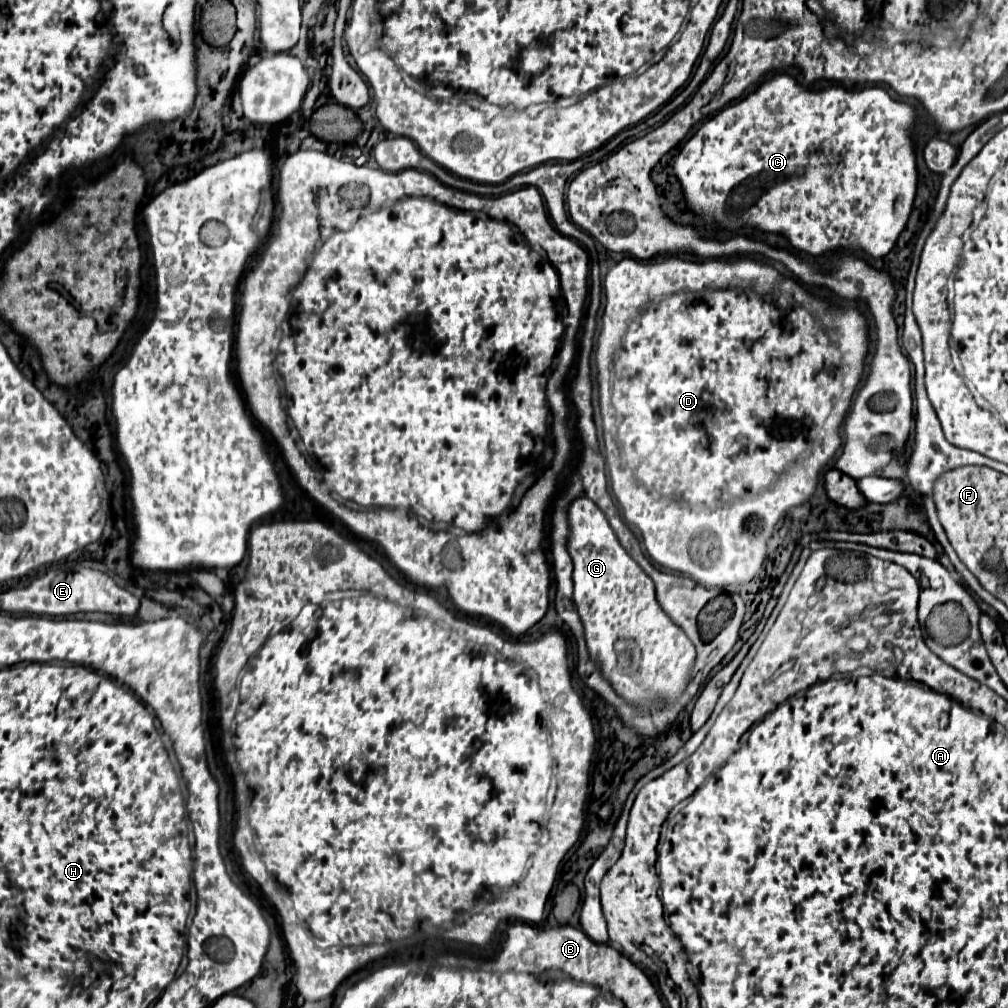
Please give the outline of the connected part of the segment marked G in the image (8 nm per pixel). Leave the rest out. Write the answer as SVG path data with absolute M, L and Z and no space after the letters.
M580 497L570 505L568 511L570 521L570 541L568 551L574 561L574 603L578 607L580 619L586 629L586 643L590 657L600 663L604 677L612 683L616 693L634 703L636 707L650 707L654 701L674 701L680 697L684 687L688 685L690 669L696 659L696 649L686 633L664 613L660 603L656 601L656 587L650 577L632 561L626 549L620 545L616 533L608 525L608 519L600 511L600 507Z

